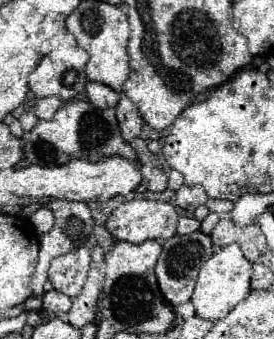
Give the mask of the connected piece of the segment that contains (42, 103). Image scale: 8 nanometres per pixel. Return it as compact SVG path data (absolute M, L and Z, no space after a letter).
M42 96L42 98L38 98L34 112L36 112L38 118L48 120L48 118L54 116L54 112L60 108L60 104L62 104L62 102L60 102L56 96Z

